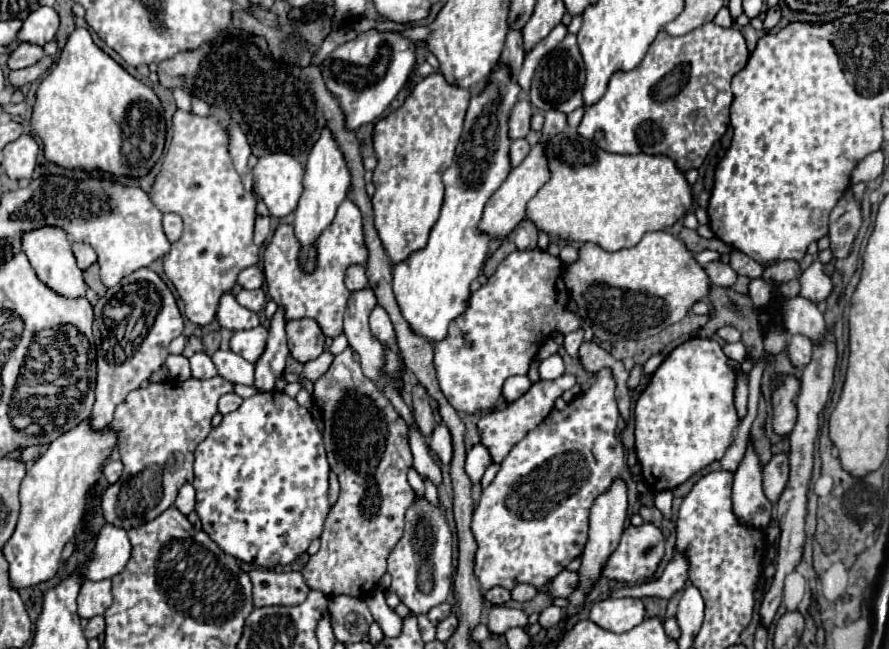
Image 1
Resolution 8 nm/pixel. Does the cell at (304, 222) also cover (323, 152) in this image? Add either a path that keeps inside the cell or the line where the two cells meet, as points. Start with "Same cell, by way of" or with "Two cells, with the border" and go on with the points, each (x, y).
Same cell, by way of (317, 181)

